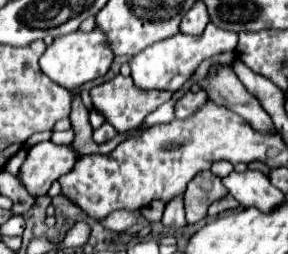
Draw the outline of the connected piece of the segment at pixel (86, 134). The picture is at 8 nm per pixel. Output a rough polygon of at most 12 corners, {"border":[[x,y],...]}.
{"border":[[80,98],[72,106],[72,150],[84,154],[106,154],[128,138],[118,134],[104,144],[92,140],[88,110]]}

